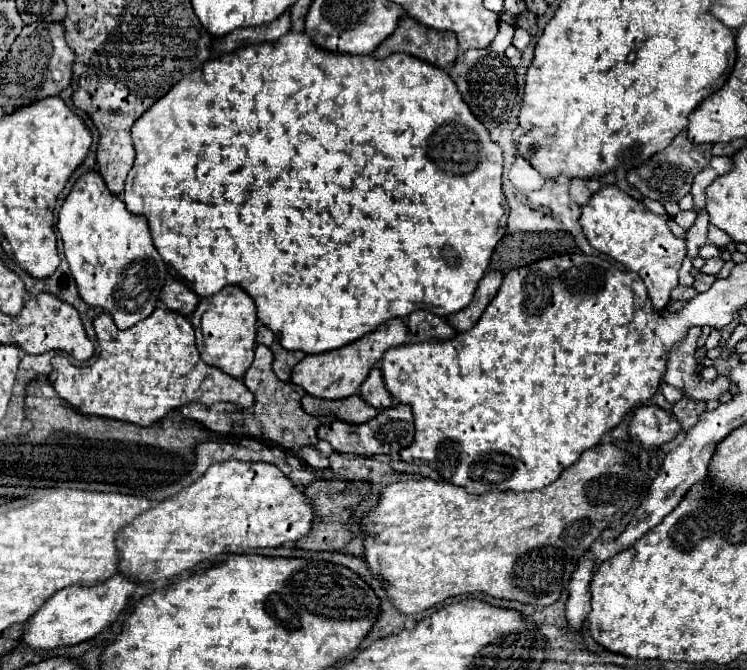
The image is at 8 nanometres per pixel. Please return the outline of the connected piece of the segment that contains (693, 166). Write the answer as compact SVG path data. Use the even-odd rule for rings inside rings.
M680 132L672 144L668 148L664 148L660 154L652 156L646 164L642 164L640 168L636 170L630 170L628 172L628 178L626 182L632 184L644 198L652 198L652 200L658 200L658 202L678 202L680 198L684 198L688 194L688 188L692 186L692 180L694 176L708 166L712 154L710 154L712 146L708 144L692 144L688 138L686 138L686 132Z

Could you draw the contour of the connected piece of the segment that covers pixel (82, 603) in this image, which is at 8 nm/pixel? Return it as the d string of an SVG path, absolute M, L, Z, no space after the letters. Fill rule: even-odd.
M114 574L112 578L96 586L62 588L52 598L48 598L48 602L42 608L38 608L32 614L32 618L24 624L20 642L24 648L38 652L38 650L54 650L58 646L74 646L84 640L90 640L120 616L134 588L138 588L138 584L130 582L120 574Z

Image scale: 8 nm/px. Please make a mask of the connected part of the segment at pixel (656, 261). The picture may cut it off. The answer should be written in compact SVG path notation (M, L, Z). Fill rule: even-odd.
M602 186L582 208L580 216L580 226L590 246L608 254L626 266L626 270L636 272L646 284L652 308L656 312L664 310L670 302L670 290L678 284L678 270L686 258L686 242L670 232L666 220L666 216L650 212L644 204L616 186Z

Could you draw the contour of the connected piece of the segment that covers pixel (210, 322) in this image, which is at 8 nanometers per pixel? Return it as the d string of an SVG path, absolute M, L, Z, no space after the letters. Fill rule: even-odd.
M226 286L218 294L202 298L190 322L196 330L196 348L200 352L200 358L232 378L242 378L252 364L256 348L258 316L252 298L244 294L240 286Z

